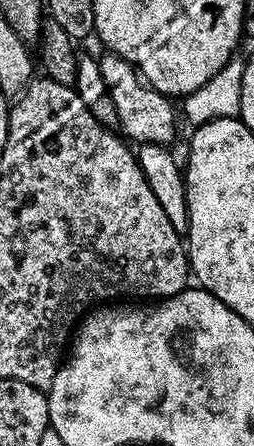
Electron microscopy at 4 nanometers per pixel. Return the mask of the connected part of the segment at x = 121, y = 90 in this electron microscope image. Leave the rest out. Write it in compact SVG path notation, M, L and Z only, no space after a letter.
M104 52L98 58L101 75L105 79L105 87L109 87L109 95L113 95L113 107L117 111L117 125L124 138L135 143L170 146L176 140L175 113L171 110L172 98L152 89L139 75L138 69L130 65L117 54Z

